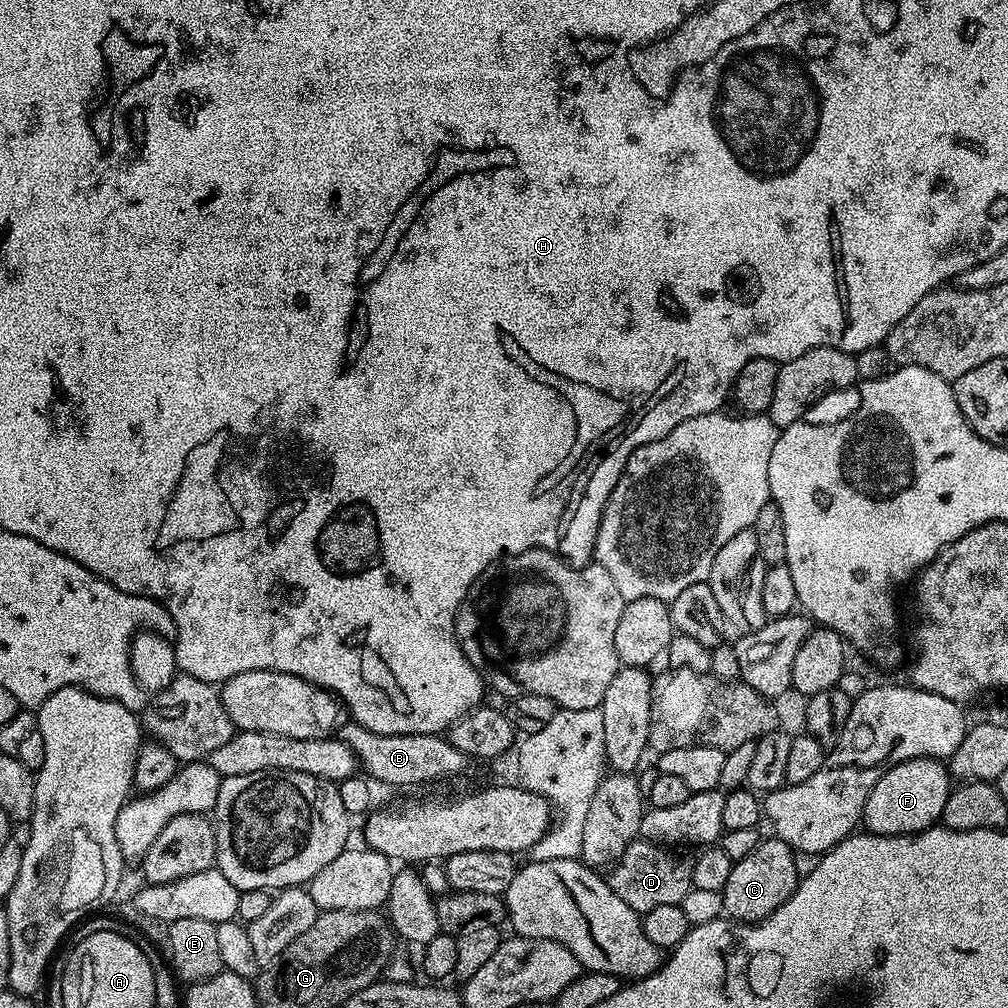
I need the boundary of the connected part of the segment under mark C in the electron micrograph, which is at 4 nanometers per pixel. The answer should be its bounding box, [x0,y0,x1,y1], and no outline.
[723,838,802,924]

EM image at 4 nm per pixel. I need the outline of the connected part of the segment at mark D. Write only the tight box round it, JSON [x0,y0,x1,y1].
[606,838,693,914]

